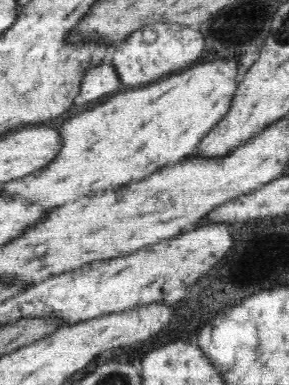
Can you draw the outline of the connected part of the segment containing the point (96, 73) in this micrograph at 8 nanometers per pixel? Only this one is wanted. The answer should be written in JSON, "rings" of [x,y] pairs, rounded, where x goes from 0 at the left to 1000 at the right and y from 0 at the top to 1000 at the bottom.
{"rings":[[[367,156],[346,171],[308,179],[277,226],[277,255],[287,275],[315,270],[322,260],[356,260],[363,249],[384,249],[412,239],[422,216],[391,166]]]}

